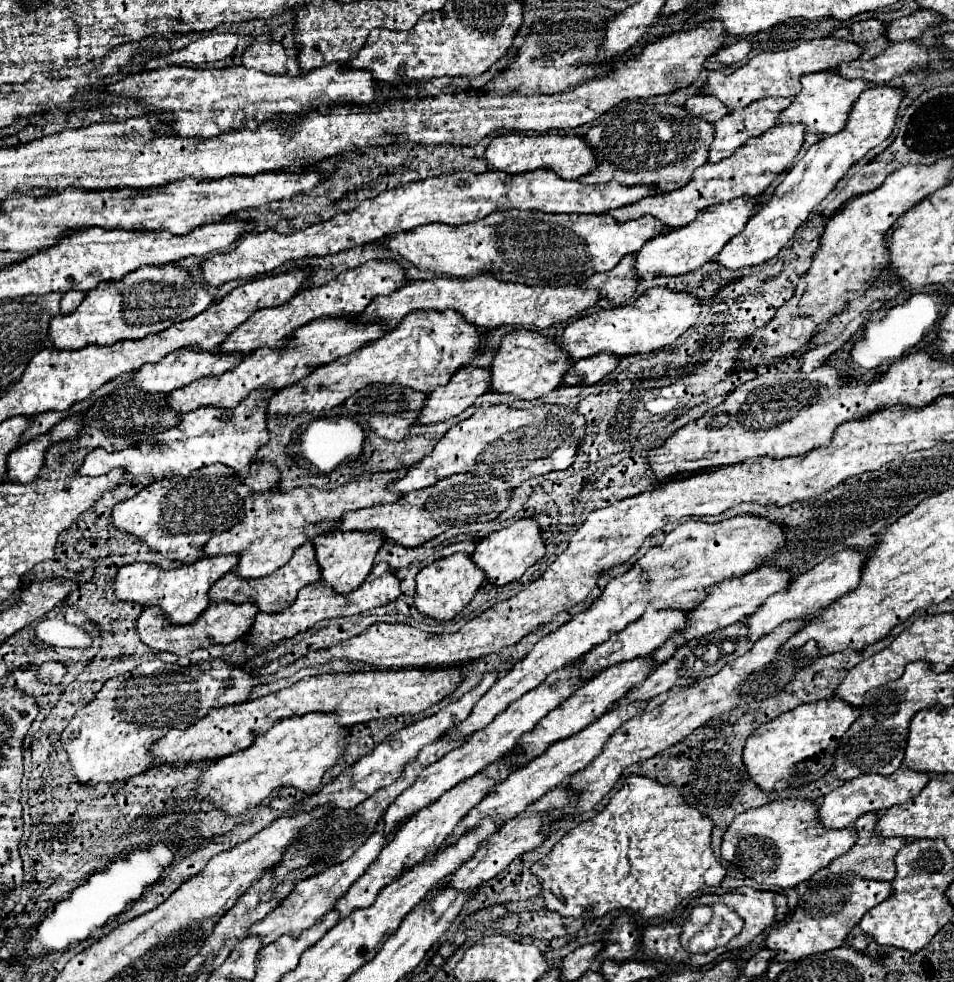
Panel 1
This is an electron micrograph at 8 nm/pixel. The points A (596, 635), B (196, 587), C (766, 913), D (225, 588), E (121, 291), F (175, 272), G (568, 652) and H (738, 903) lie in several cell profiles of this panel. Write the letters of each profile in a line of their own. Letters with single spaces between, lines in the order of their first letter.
A G
B
C H
D
E F

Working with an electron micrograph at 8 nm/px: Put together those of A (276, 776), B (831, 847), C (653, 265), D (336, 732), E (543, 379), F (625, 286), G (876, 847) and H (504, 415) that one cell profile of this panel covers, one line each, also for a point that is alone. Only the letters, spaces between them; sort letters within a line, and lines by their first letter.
A D
B
C
E
F
G
H

